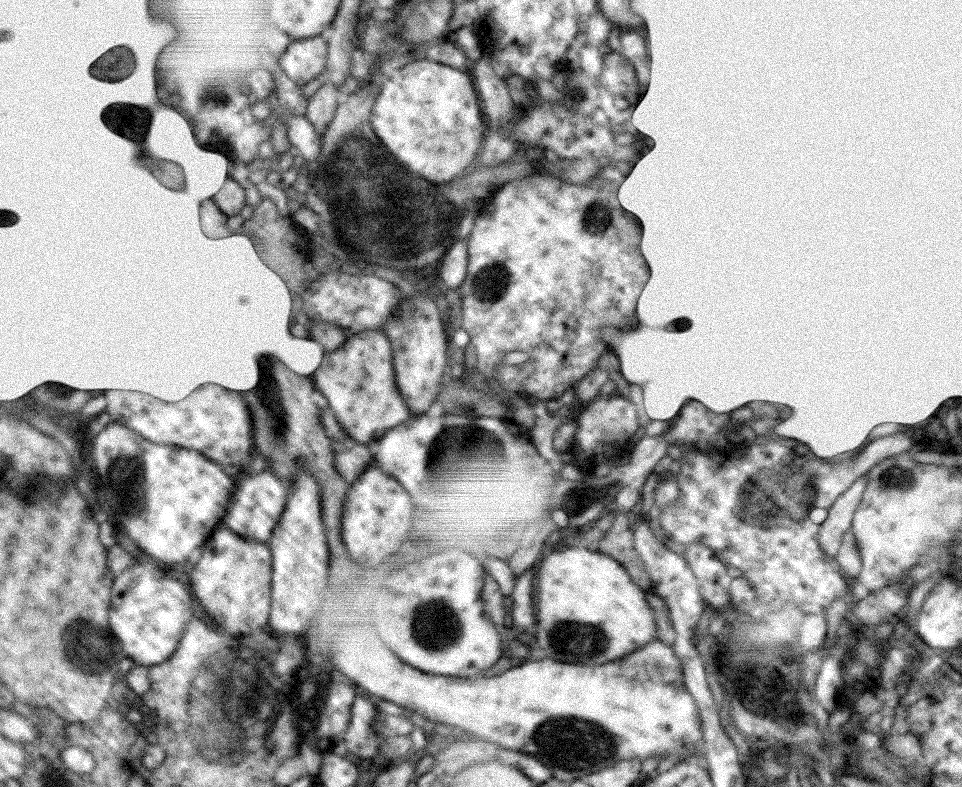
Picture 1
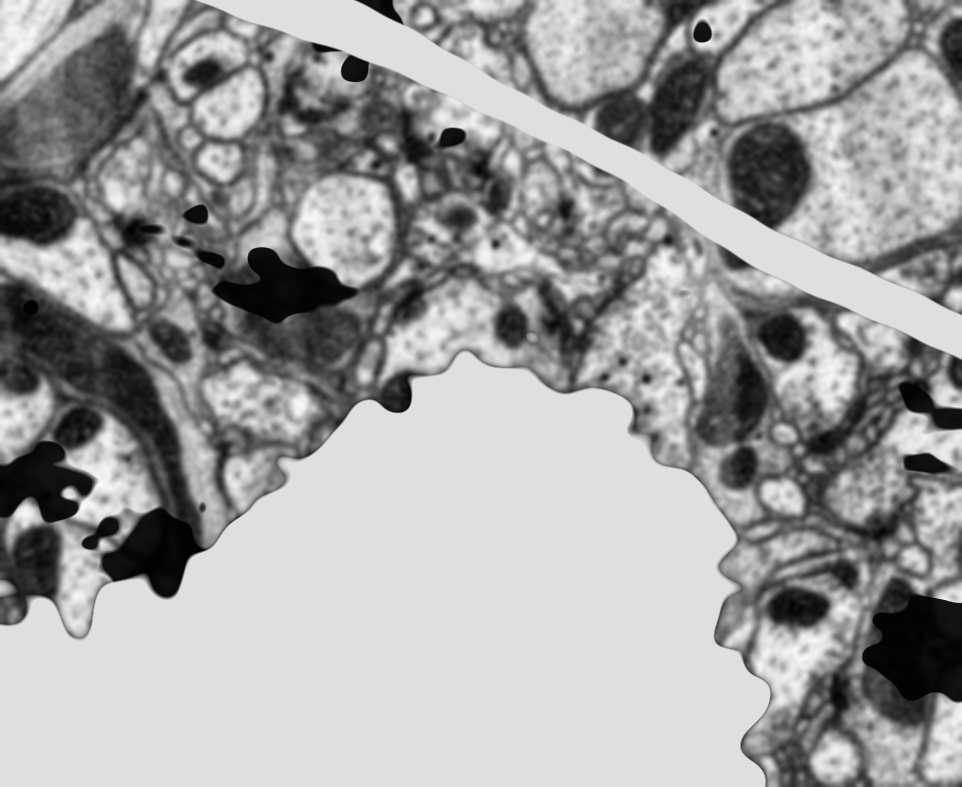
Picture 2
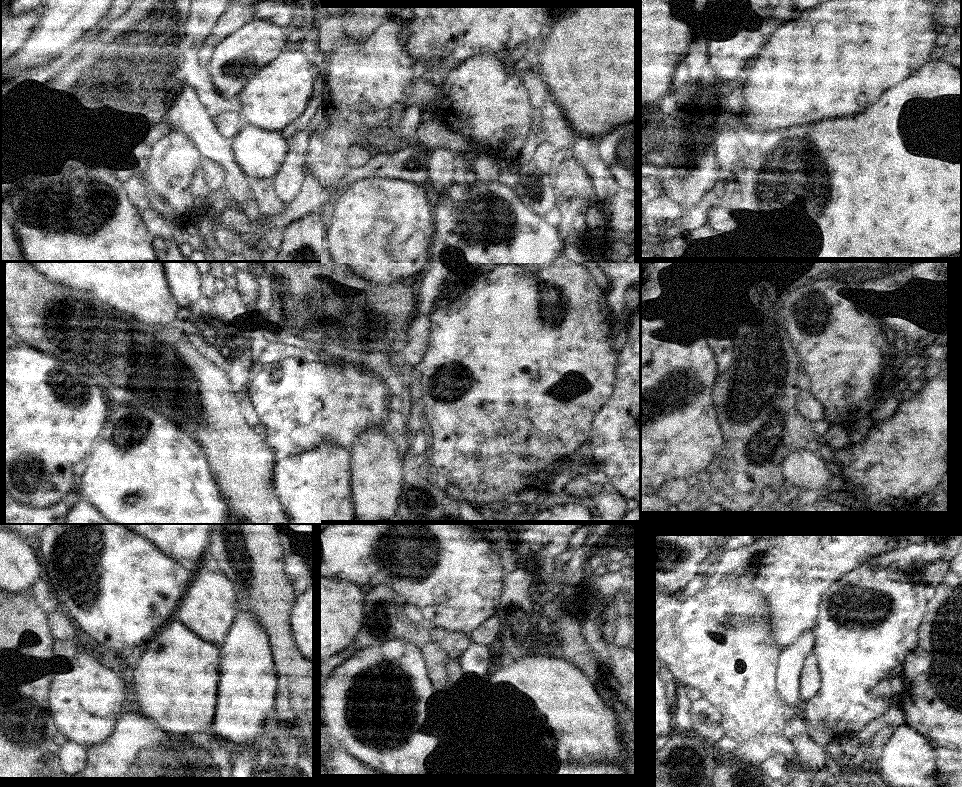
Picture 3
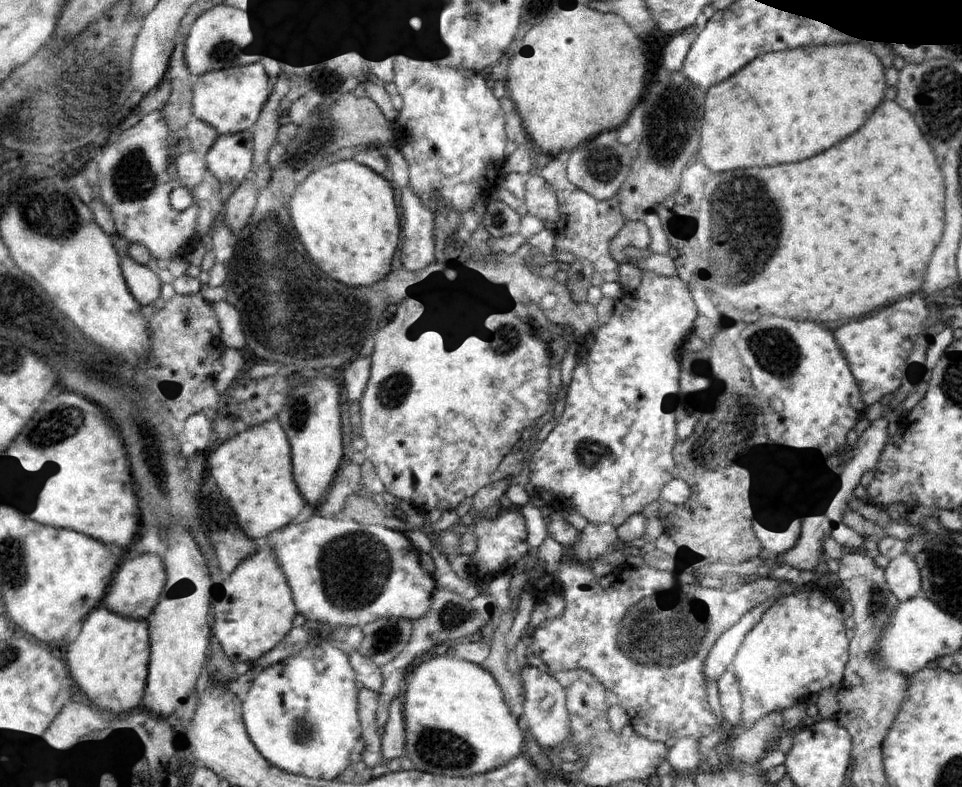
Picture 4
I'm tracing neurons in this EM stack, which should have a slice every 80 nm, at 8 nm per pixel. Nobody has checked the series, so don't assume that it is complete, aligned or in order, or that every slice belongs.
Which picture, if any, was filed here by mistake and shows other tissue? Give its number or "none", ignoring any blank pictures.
none

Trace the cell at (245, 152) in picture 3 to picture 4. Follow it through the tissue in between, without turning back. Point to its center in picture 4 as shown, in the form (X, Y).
(231, 156)

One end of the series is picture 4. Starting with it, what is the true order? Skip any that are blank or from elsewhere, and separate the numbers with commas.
4, 1, 2, 3

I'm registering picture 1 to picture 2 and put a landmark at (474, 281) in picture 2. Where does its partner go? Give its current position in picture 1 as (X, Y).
(559, 170)

